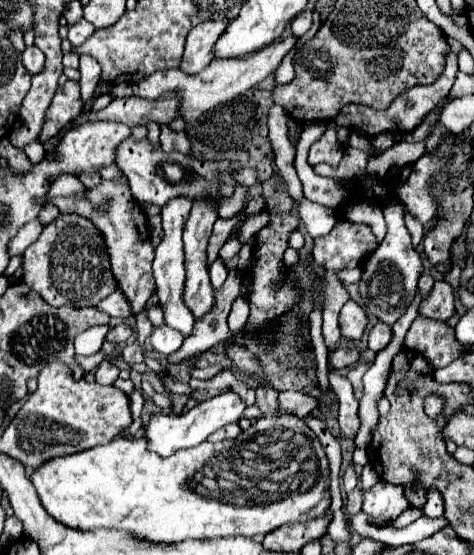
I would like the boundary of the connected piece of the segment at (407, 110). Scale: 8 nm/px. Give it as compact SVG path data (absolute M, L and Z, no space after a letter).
M455 52L447 54L447 64L445 64L445 70L441 74L439 80L435 80L433 84L429 86L413 86L409 90L405 90L403 94L399 94L391 106L387 110L371 110L369 106L355 106L355 104L347 104L339 110L339 114L335 116L335 124L337 126L345 126L345 128L353 128L353 130L359 130L363 134L367 134L369 138L377 136L377 134L383 134L383 132L391 132L391 134L407 134L407 132L413 132L413 128L417 128L425 114L443 98L449 94L453 82L455 82L455 76L457 76L457 56Z

